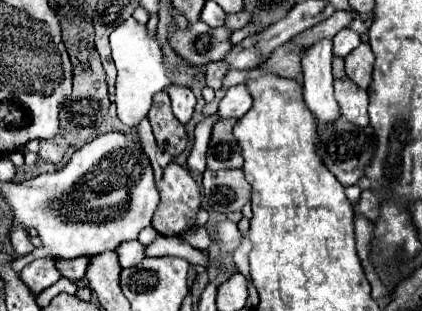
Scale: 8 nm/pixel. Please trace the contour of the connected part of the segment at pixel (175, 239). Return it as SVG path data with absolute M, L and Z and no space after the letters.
M157 236L147 248L145 248L147 256L179 256L185 258L191 264L199 264L209 268L211 266L211 258L207 254L203 254L201 250L195 250L193 246L189 246L185 240L181 240L179 236Z

